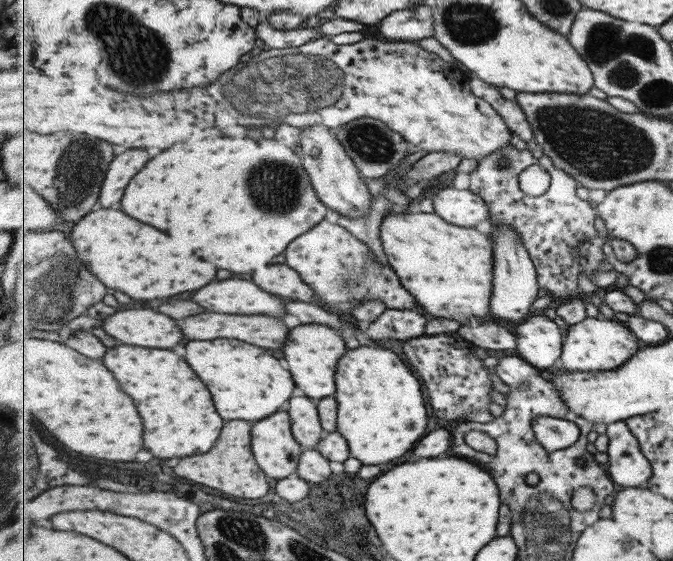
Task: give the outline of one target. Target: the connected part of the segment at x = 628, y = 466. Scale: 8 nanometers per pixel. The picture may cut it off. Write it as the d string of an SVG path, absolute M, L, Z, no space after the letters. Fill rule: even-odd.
M625 420L607 426L607 472L616 484L637 488L652 478L653 465Z

